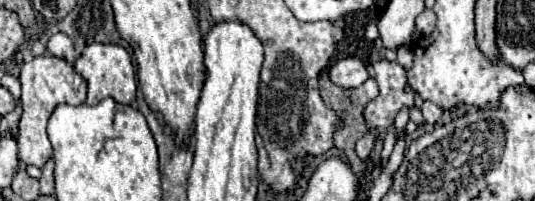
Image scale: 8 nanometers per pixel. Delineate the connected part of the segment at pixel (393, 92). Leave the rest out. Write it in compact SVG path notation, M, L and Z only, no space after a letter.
M380 59L378 63L372 65L374 71L376 71L376 83L378 83L378 89L380 89L380 95L366 105L364 109L364 119L366 119L366 133L364 137L358 141L358 147L356 147L356 153L362 161L368 161L374 147L376 147L376 141L378 139L384 139L386 133L388 133L388 127L394 125L394 119L396 115L408 107L412 109L414 107L414 93L412 91L406 91L406 71L402 65L398 65L396 61L388 61L388 59Z

